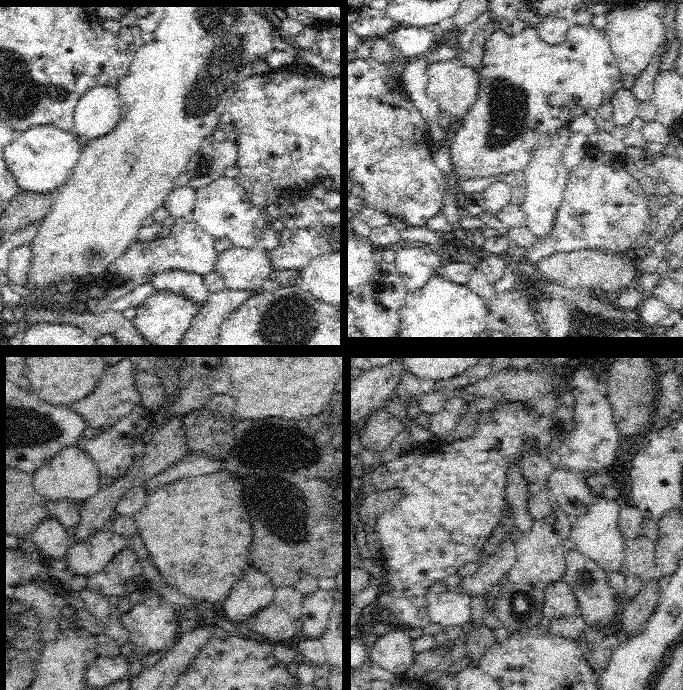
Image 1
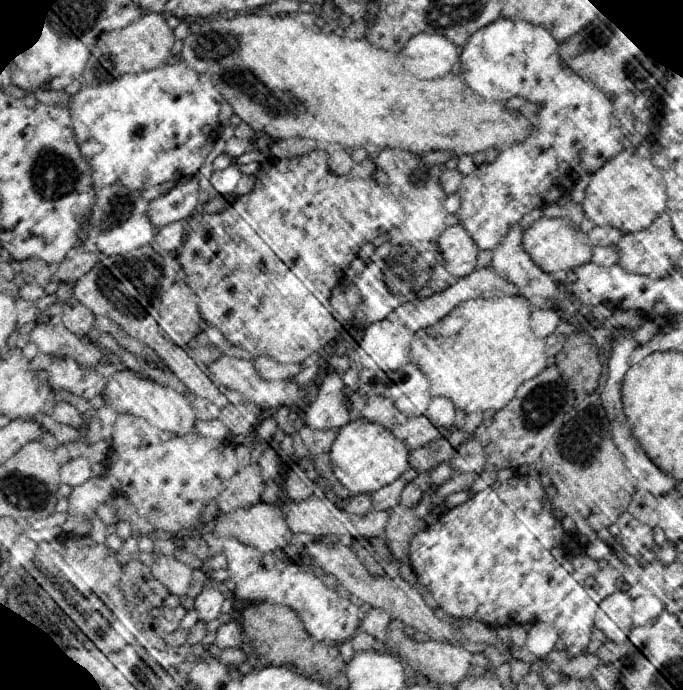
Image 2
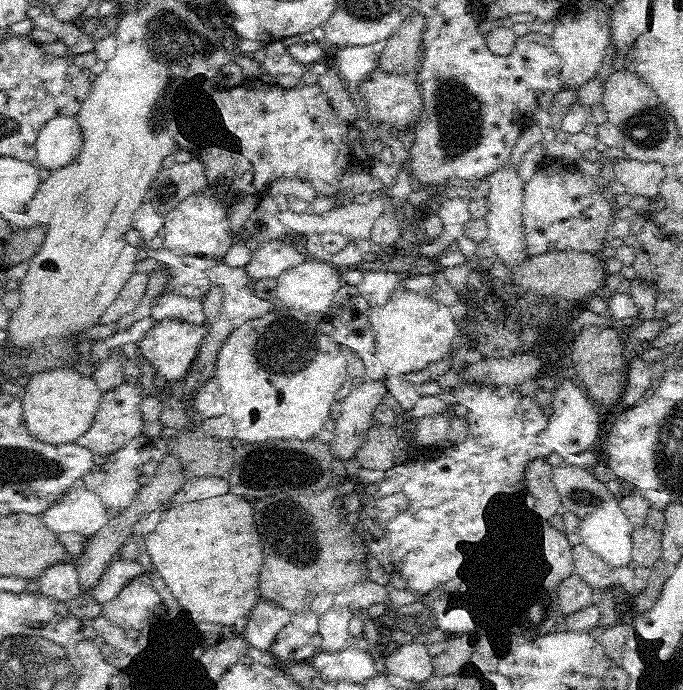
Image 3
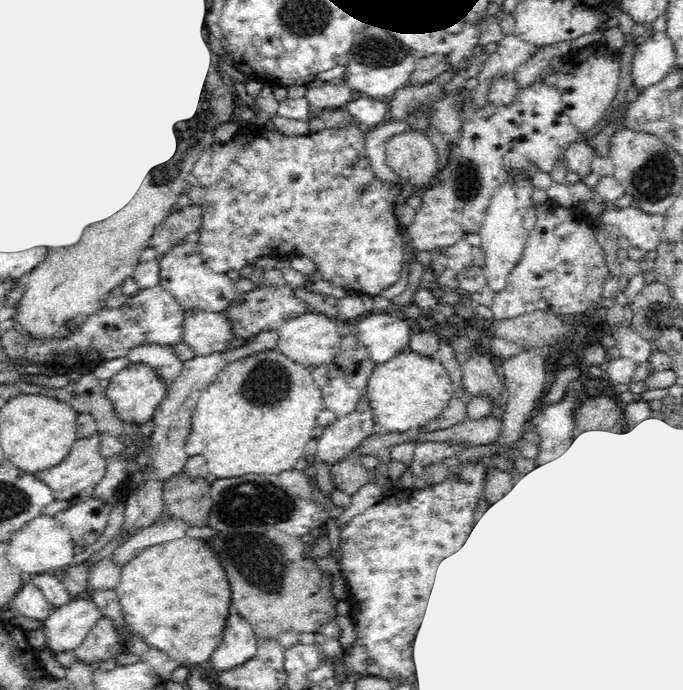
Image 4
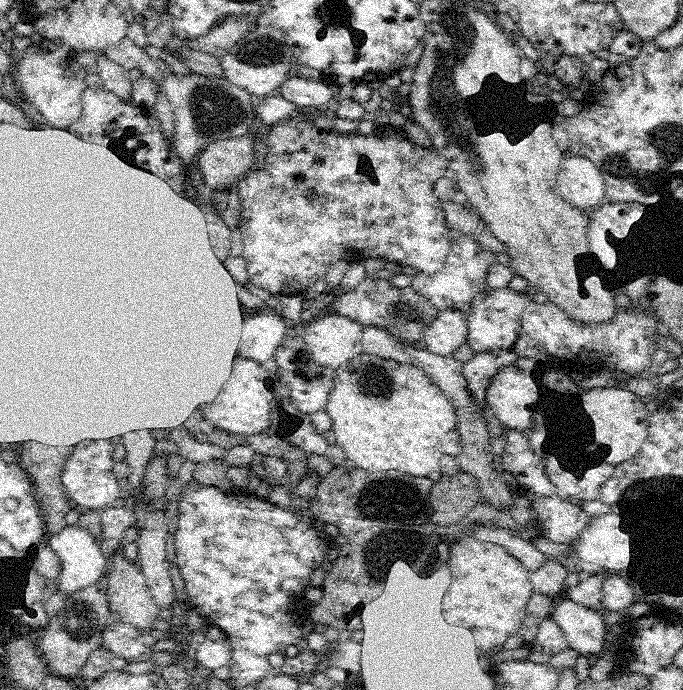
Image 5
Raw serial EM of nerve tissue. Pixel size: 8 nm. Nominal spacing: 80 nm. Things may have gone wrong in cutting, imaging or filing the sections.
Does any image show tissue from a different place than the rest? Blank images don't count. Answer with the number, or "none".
none

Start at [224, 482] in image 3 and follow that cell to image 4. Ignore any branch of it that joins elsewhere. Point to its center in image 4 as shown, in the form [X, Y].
[166, 529]

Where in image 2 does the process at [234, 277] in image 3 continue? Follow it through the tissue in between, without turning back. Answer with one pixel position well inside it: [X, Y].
[460, 254]

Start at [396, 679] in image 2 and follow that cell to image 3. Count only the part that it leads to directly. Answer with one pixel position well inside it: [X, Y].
[608, 532]

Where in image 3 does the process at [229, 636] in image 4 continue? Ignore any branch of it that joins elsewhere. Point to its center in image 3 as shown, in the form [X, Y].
[264, 622]

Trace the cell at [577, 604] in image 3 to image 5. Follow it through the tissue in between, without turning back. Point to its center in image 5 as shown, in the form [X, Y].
[124, 641]

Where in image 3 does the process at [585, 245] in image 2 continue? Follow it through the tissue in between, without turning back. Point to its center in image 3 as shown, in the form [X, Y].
[170, 347]

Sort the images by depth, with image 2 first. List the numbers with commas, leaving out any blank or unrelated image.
2, 5, 4, 1, 3

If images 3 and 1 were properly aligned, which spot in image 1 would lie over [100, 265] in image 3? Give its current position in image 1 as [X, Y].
[109, 228]

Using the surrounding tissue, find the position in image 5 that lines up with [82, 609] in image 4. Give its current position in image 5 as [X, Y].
[563, 606]

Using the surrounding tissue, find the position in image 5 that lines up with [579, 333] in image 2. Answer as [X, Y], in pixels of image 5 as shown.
[471, 478]

